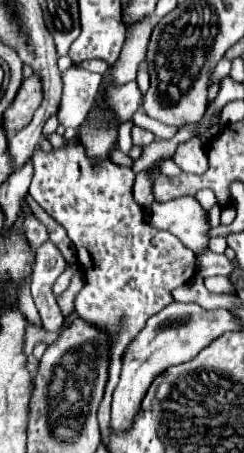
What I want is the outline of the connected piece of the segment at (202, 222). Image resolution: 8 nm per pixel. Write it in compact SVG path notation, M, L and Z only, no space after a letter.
M178 197L170 203L154 201L149 210L152 227L170 231L195 254L208 249L210 223L196 197Z

